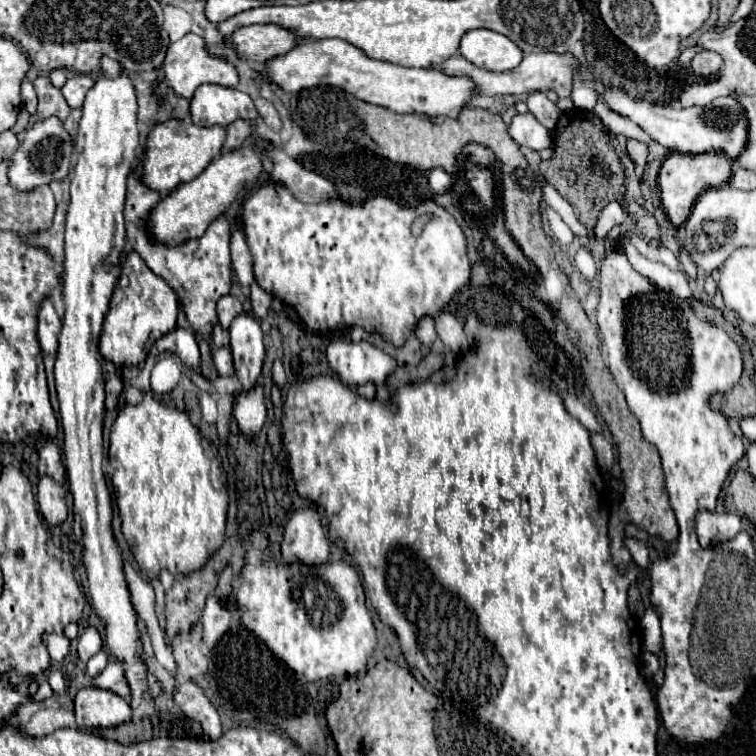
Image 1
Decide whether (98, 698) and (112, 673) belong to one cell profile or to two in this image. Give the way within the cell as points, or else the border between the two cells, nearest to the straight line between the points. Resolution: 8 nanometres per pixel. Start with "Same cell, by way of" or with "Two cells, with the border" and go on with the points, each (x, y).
Two cells, with the border (89, 684), (94, 687), (99, 687), (100, 689), (107, 689), (108, 691), (116, 693), (116, 695), (119, 695), (124, 699), (128, 699)

